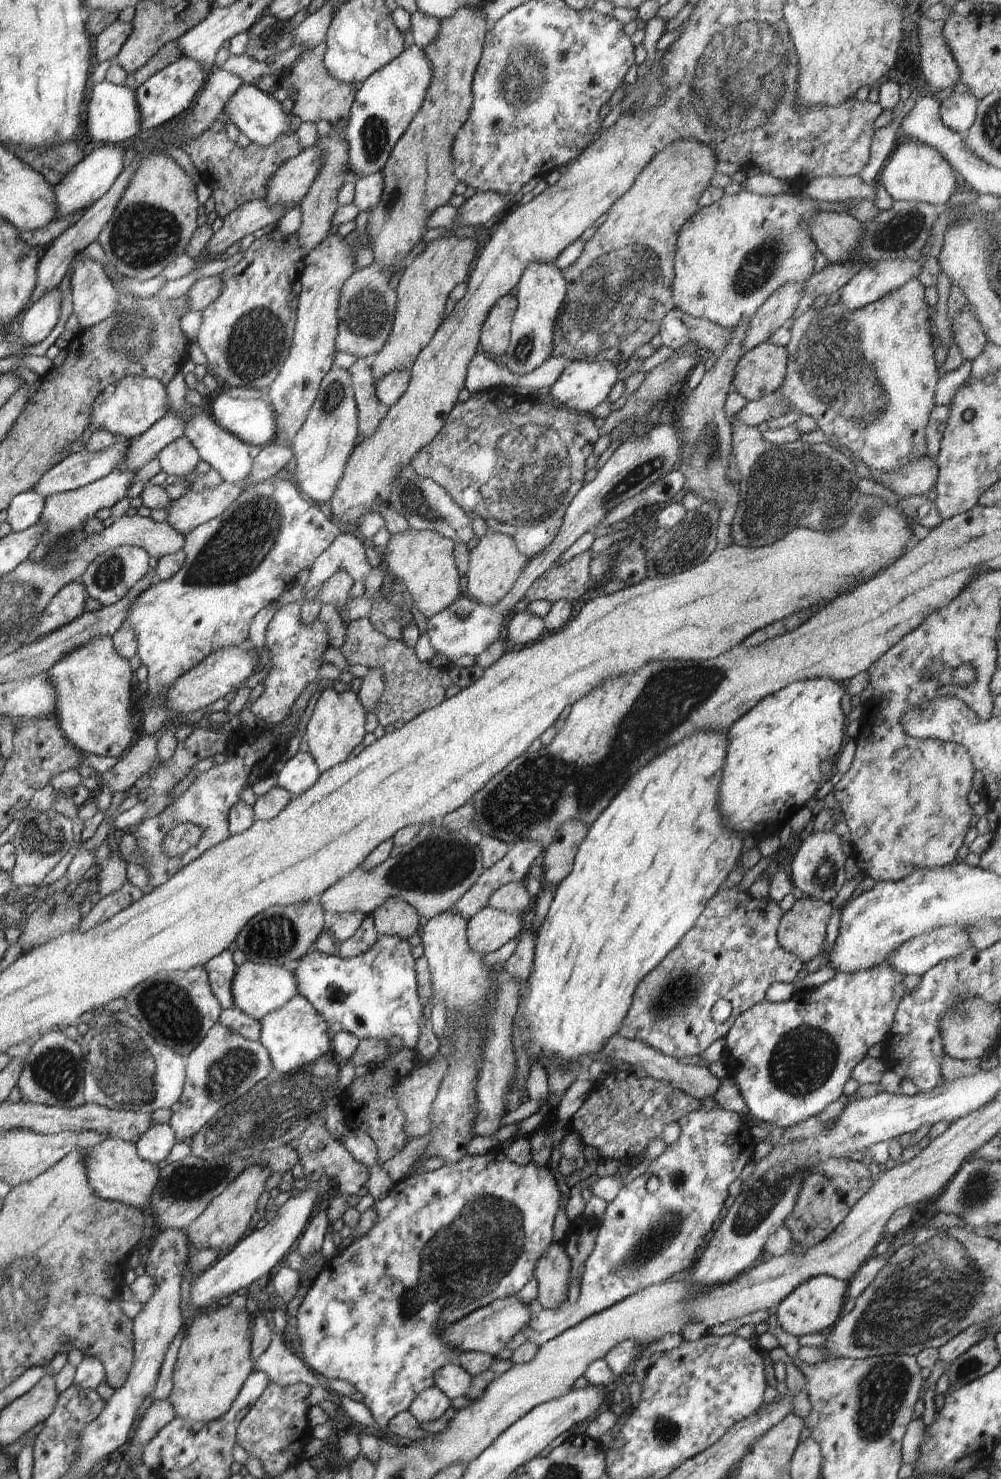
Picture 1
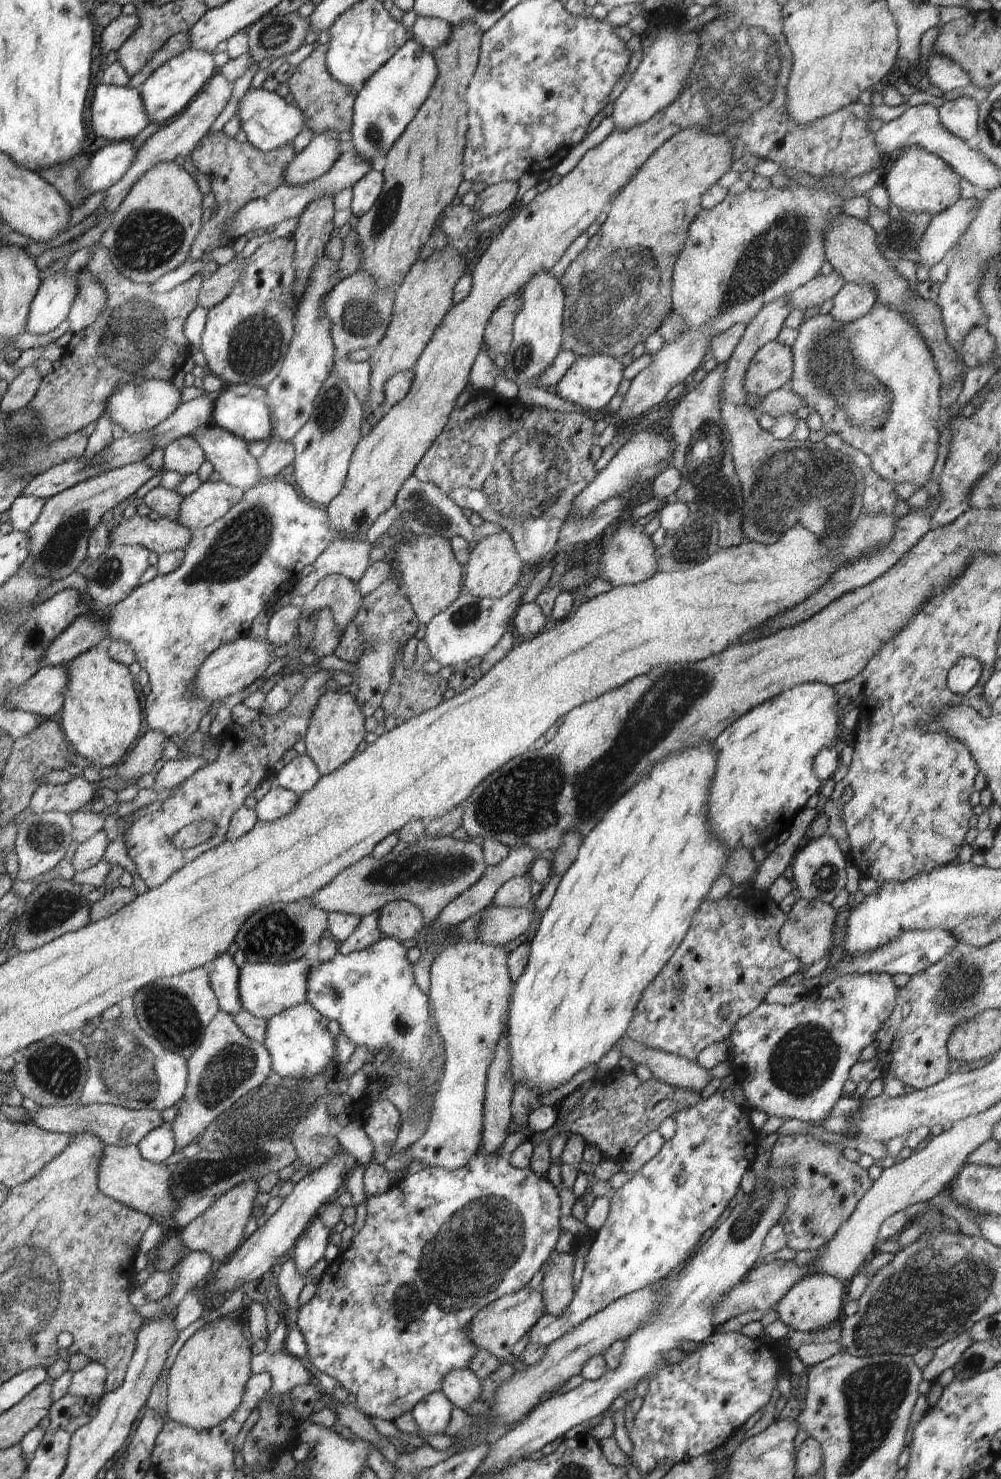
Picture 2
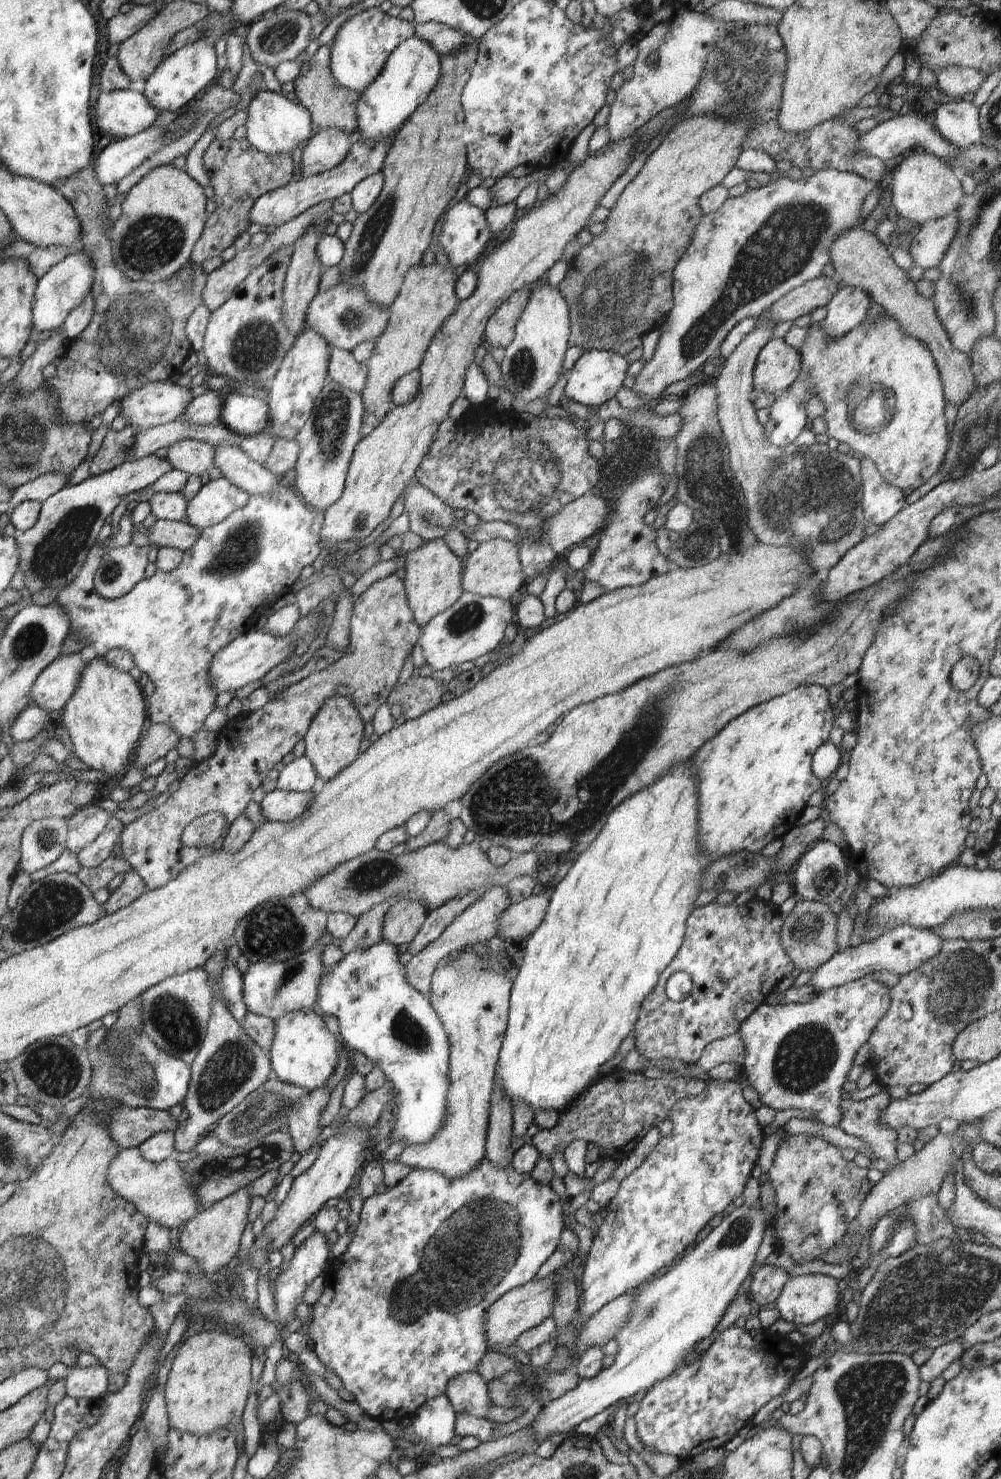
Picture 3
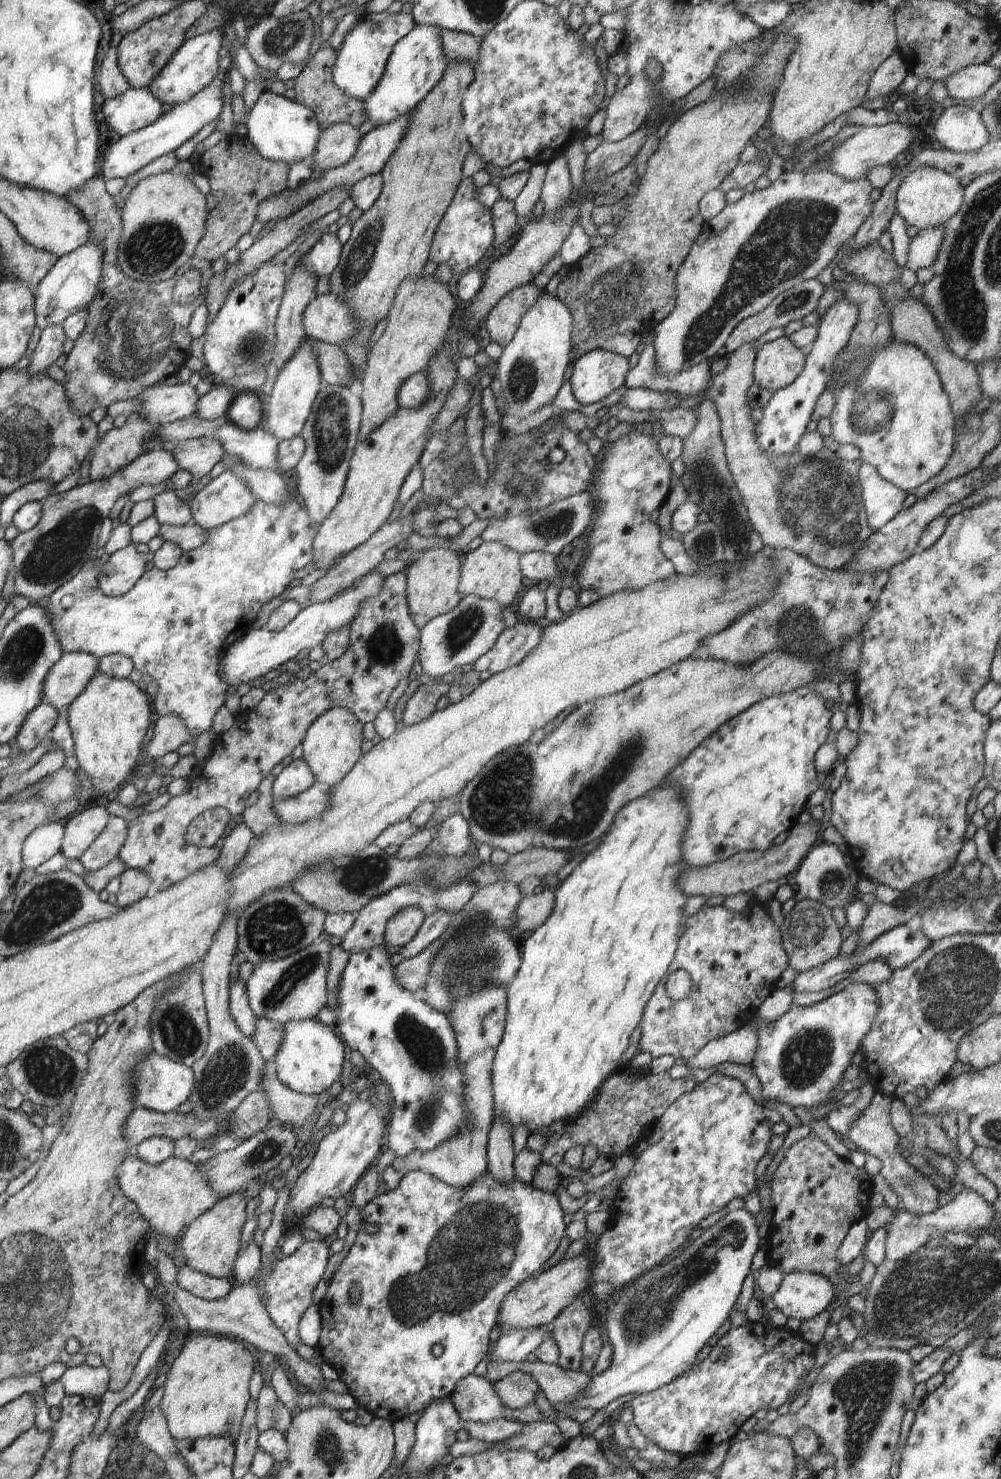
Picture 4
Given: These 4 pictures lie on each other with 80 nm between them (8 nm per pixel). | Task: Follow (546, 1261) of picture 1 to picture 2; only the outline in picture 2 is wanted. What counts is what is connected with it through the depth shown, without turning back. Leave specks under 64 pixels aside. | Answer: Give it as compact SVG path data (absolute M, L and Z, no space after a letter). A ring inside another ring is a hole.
M556 1250L543 1264L544 1277L538 1290L541 1292L545 1312L551 1315L561 1313L574 1298L572 1284L574 1254L557 1253Z

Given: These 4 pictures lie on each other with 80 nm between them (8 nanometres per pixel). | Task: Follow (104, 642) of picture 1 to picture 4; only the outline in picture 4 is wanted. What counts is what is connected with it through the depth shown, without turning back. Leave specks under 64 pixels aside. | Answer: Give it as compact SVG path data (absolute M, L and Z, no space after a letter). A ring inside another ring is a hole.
M96 672L83 692L69 705L67 717L79 770L91 778L93 790L104 796L121 788L140 764L142 742L152 723L151 699L141 684Z

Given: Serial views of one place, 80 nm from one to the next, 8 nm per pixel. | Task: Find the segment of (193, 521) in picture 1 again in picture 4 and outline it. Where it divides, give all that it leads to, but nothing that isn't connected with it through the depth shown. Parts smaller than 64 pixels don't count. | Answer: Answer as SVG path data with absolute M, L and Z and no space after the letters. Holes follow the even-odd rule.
M226 469L201 490L197 490L188 503L194 522L207 530L245 515L255 499L243 480Z

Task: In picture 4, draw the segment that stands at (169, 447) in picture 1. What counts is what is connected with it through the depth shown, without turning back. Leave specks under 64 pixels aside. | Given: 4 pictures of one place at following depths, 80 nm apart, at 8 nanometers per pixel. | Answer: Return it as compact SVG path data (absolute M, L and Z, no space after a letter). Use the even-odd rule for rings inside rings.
M197 438L181 441L172 451L179 468L188 470L194 478L210 474L215 464L222 462L224 447L214 439Z

